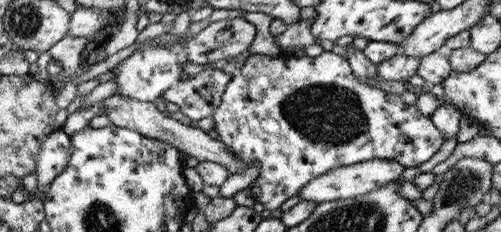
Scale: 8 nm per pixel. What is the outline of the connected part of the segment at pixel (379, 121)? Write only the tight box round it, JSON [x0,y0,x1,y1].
[213,52,443,210]

